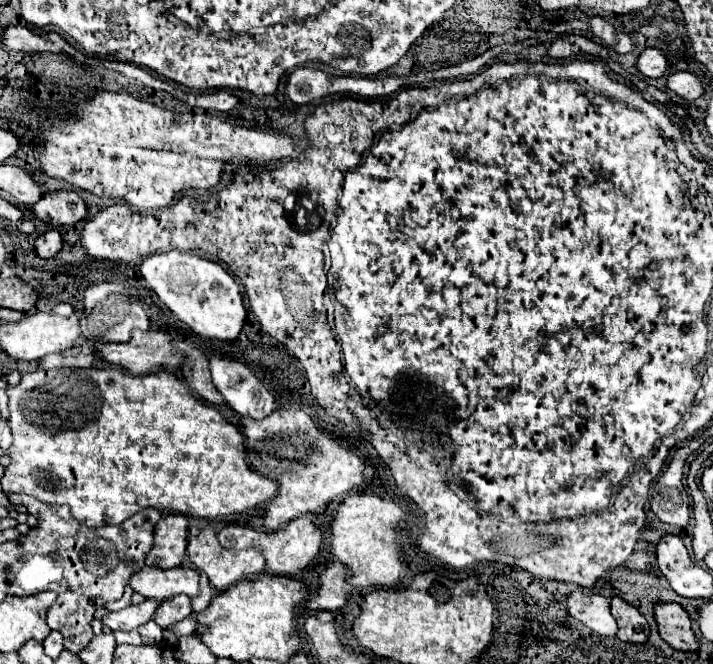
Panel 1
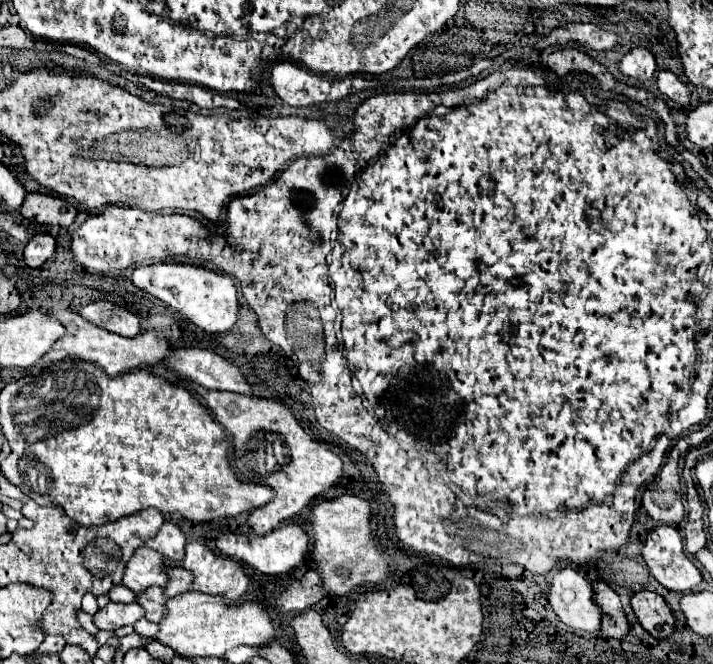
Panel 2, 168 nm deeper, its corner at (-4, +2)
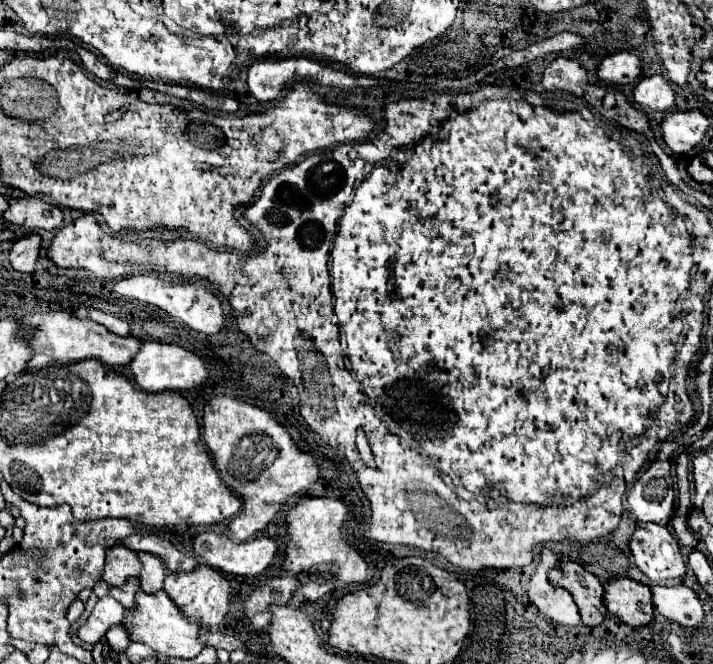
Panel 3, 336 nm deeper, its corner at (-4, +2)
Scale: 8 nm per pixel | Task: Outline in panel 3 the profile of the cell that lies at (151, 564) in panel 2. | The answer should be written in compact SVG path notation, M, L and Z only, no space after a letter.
M115 546L107 554L107 564L103 570L103 580L111 586L125 586L129 578L139 578L143 564L139 554L127 546Z

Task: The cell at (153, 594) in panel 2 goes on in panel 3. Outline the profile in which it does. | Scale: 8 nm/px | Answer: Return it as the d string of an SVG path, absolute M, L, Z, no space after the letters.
M129 580L125 586L121 586L121 588L111 588L111 596L117 600L117 602L121 602L127 610L135 610L135 606L137 606L137 600L135 600L135 596L137 596L137 592L141 590L141 586L139 586L139 580Z

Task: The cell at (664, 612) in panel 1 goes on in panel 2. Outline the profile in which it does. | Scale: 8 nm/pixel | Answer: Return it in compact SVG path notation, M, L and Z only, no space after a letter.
M637 590L631 596L631 608L637 616L637 622L657 640L667 638L675 630L675 616L657 592Z

